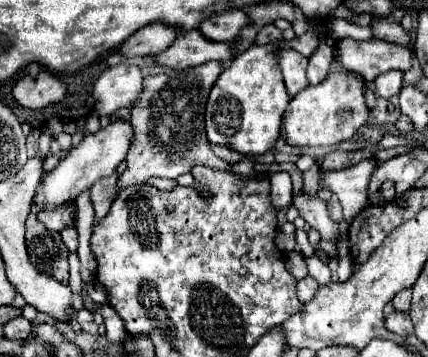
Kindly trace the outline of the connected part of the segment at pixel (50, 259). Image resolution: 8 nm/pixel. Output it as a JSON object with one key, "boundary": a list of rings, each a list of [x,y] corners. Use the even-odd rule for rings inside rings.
{"boundary":[[[30,213],[26,219],[26,247],[32,263],[40,271],[58,281],[68,281],[68,249],[64,247],[60,233],[48,231],[36,219],[36,213]]]}

